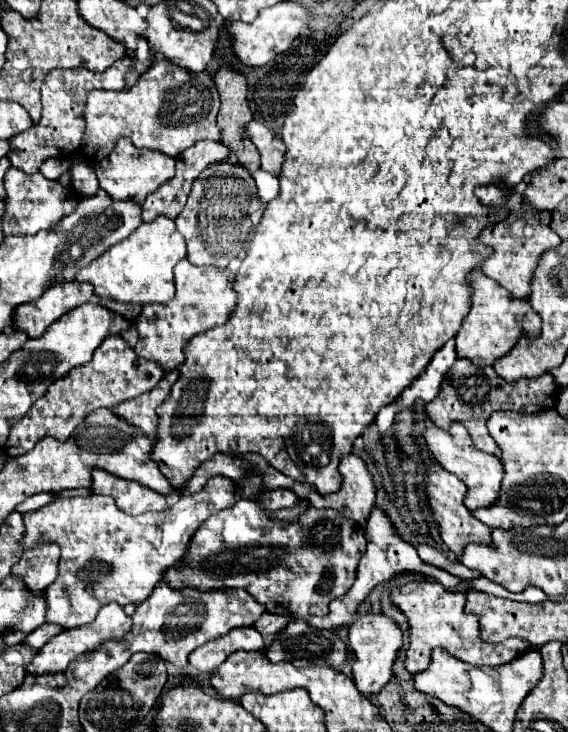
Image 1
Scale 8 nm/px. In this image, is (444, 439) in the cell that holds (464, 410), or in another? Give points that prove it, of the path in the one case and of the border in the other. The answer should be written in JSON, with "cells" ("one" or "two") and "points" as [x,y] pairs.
{"cells":"two","points":[[434,427],[450,429],[452,423],[464,424],[470,434],[472,443],[478,450],[486,454],[492,454],[492,456],[499,456]]}

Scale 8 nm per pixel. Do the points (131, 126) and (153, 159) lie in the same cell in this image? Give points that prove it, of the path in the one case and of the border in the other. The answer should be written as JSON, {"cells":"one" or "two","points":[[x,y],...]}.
{"cells":"two","points":[[95,163],[107,158],[116,146],[117,140],[124,137],[130,138],[137,148],[160,150],[169,156],[176,157]]}

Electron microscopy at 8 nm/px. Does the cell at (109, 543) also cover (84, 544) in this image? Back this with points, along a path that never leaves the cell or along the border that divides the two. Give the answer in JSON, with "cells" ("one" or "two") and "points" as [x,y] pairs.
{"cells":"one","points":[[98,544]]}

